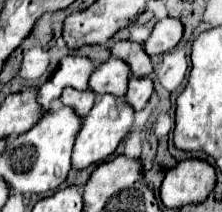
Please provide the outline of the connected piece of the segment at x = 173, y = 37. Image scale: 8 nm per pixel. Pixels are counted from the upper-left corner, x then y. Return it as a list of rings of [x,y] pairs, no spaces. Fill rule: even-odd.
[[[164,17],[152,29],[152,35],[146,39],[144,49],[150,57],[162,55],[162,53],[174,49],[178,45],[178,41],[182,39],[182,35],[184,35],[182,21],[178,21],[174,17]]]

